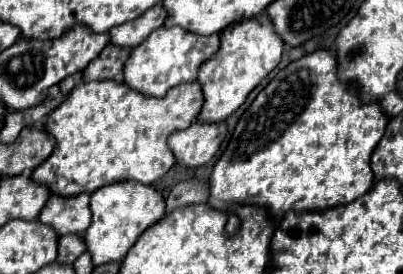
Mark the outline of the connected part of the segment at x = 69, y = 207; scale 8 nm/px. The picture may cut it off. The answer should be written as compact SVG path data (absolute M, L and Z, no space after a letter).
M51 195L37 219L39 223L49 225L59 237L69 233L81 235L83 229L87 229L87 225L91 223L89 195L79 195L73 199Z

